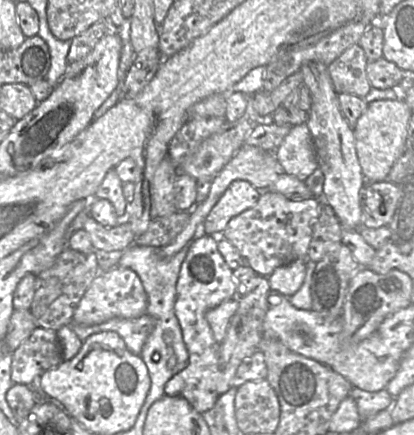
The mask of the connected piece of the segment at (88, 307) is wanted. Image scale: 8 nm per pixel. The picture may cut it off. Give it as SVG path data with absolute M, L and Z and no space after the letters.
M116 266L96 275L76 306L72 322L92 326L115 317L134 319L145 314L146 307L147 296L137 274L130 269Z

